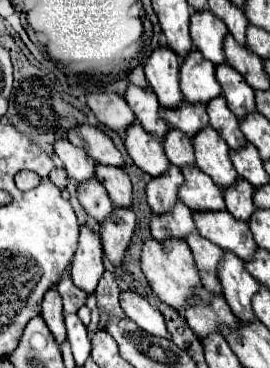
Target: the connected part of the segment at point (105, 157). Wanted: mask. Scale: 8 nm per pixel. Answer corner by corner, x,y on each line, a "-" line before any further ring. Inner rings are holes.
77,125
73,127
73,131
69,131
67,139
77,145
83,147
87,151
89,157
93,157
97,163
103,165
113,165
113,167
123,167
123,157
117,151
117,147
113,145
113,141
97,127
93,125

